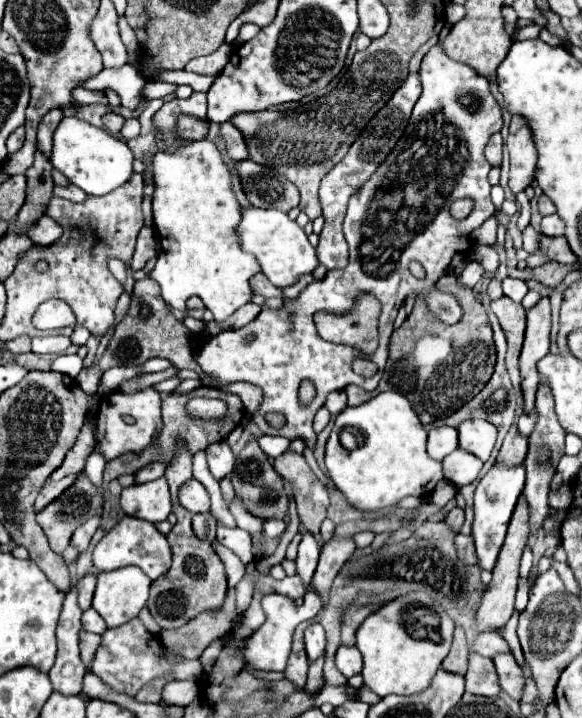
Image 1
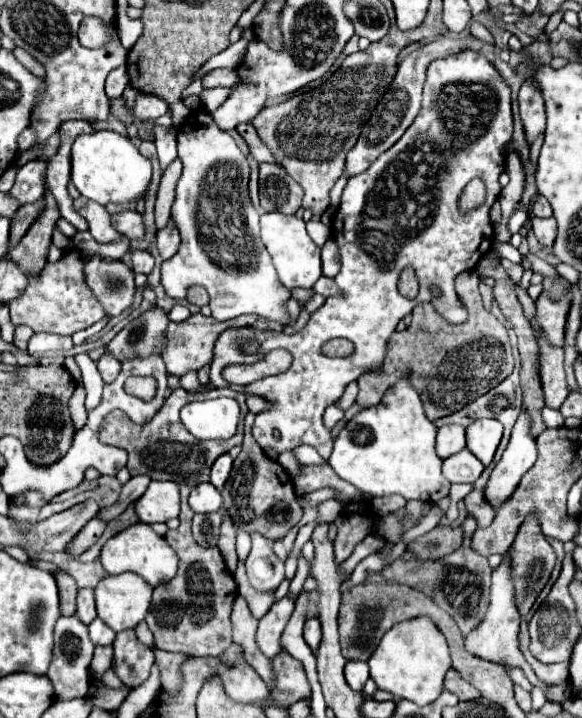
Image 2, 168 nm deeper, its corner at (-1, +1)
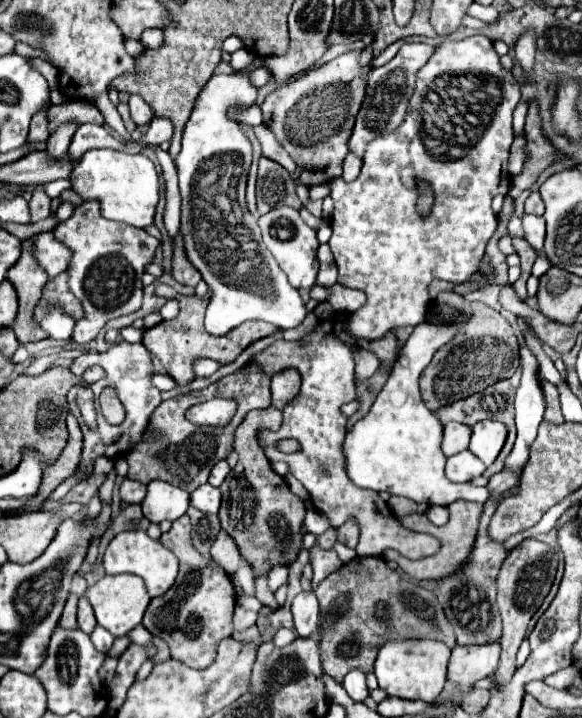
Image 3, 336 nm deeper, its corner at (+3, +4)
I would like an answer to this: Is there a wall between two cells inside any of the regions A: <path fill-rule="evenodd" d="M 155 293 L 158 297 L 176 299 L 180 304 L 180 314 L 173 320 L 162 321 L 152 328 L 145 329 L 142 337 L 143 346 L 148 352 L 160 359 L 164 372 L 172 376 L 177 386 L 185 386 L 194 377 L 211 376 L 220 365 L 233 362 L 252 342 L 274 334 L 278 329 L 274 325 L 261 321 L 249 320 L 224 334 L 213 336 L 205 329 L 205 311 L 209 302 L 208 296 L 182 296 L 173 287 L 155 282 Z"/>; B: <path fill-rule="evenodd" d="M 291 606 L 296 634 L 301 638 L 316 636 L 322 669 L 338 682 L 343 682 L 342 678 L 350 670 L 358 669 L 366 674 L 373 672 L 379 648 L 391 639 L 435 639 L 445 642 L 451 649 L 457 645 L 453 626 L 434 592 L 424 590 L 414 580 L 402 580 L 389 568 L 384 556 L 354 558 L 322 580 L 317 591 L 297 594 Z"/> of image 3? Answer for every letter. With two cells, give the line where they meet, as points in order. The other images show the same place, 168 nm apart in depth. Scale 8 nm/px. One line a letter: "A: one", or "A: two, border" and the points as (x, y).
A: two, border (220, 364), (209, 357), (197, 358), (192, 363), (192, 371), (195, 376)
B: two, border (315, 591), (314, 594), (318, 602), (318, 630), (316, 635)

